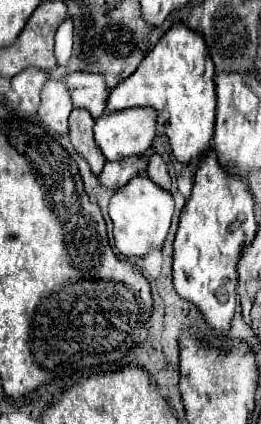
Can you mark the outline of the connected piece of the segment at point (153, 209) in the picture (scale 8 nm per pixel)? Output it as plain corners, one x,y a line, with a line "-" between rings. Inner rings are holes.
137,175
111,197
109,217
113,221
113,239
117,251
125,257
143,257
149,247
161,247
167,237
173,217
173,197
169,191
153,185
147,175

